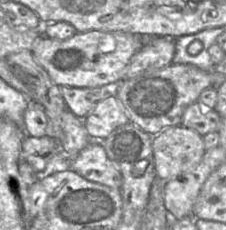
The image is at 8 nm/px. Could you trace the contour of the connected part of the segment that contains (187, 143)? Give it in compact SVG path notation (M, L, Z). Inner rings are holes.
M181 125L153 136L152 147L156 178L165 182L192 171L206 152L203 136Z

